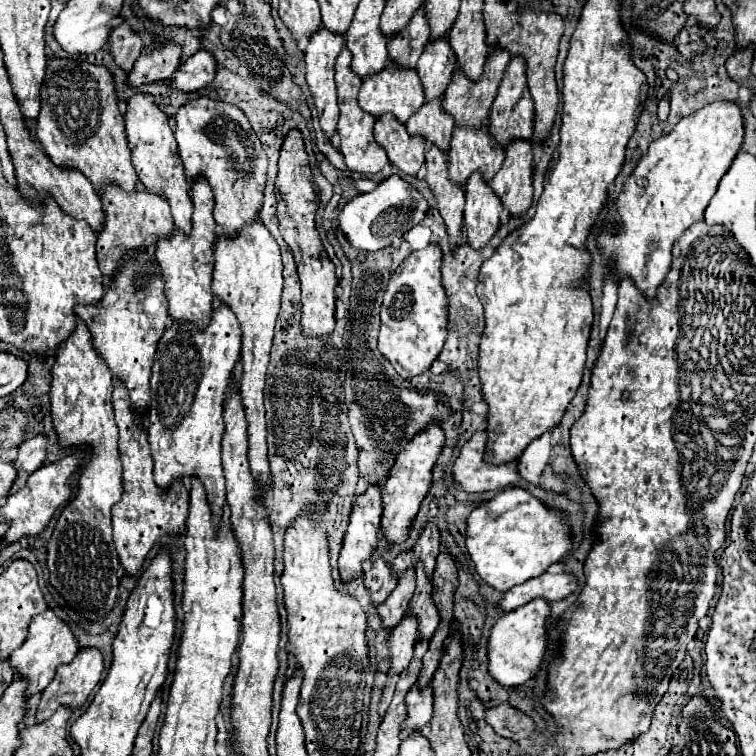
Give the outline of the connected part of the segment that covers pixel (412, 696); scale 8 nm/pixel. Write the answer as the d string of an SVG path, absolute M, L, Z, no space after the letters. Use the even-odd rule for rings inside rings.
M431 685L425 689L411 689L405 697L407 703L407 719L401 723L401 733L409 735L415 731L421 731L433 713L433 697L431 697Z

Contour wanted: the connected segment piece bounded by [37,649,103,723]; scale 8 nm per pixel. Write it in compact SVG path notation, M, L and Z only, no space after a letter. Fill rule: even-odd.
M81 649L69 665L57 669L55 679L45 687L37 707L37 723L47 721L57 707L79 709L103 673L103 655L97 649Z

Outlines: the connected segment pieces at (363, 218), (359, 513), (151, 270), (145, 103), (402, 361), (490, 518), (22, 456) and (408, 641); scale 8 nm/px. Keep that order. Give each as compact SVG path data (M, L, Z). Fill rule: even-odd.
M391 175L379 183L373 191L355 195L337 215L337 227L353 249L379 251L389 247L395 239L401 239L411 227L415 227L427 213L427 201L423 195L405 183L399 175Z
M369 487L365 495L359 495L349 517L349 527L339 553L341 581L353 581L363 573L363 561L367 561L377 549L377 533L381 529L381 489Z
M137 257L137 261L129 261L129 265L125 265L125 269L109 283L99 305L77 305L77 315L91 331L91 341L99 357L129 391L133 409L143 415L149 405L149 379L155 349L165 327L171 325L169 315L165 313L163 281L155 257Z
M137 93L127 103L125 129L127 129L129 149L131 149L131 157L133 157L133 165L137 169L139 181L145 185L147 191L157 193L167 199L177 231L189 235L191 233L191 213L193 213L193 203L189 195L191 187L189 187L189 181L185 181L185 175L181 169L181 159L177 157L177 141L169 127L167 115L159 109L153 97Z
M429 245L421 251L413 251L391 275L387 283L383 305L377 349L379 353L401 367L397 373L403 379L411 379L419 373L429 371L431 363L441 353L441 345L447 337L447 303L445 289L441 285L441 249Z
M509 487L491 501L479 505L467 517L465 547L475 565L477 575L497 591L509 591L561 561L571 553L571 533L561 511L547 509L529 491Z
M37 435L33 439L29 439L27 443L23 443L19 447L19 453L13 461L17 473L33 473L43 465L45 459L45 447L47 447L47 437Z
M407 615L391 631L389 637L389 659L391 659L391 669L387 671L389 677L397 677L403 669L407 669L413 657L415 639L417 639L417 619L413 615Z

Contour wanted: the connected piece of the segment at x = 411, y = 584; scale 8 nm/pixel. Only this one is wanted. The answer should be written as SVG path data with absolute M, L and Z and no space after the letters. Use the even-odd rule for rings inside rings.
M407 569L395 591L387 597L387 601L383 605L377 607L377 613L381 617L381 625L383 629L391 631L407 613L407 605L409 605L409 597L413 595L413 589L415 589L415 569Z

